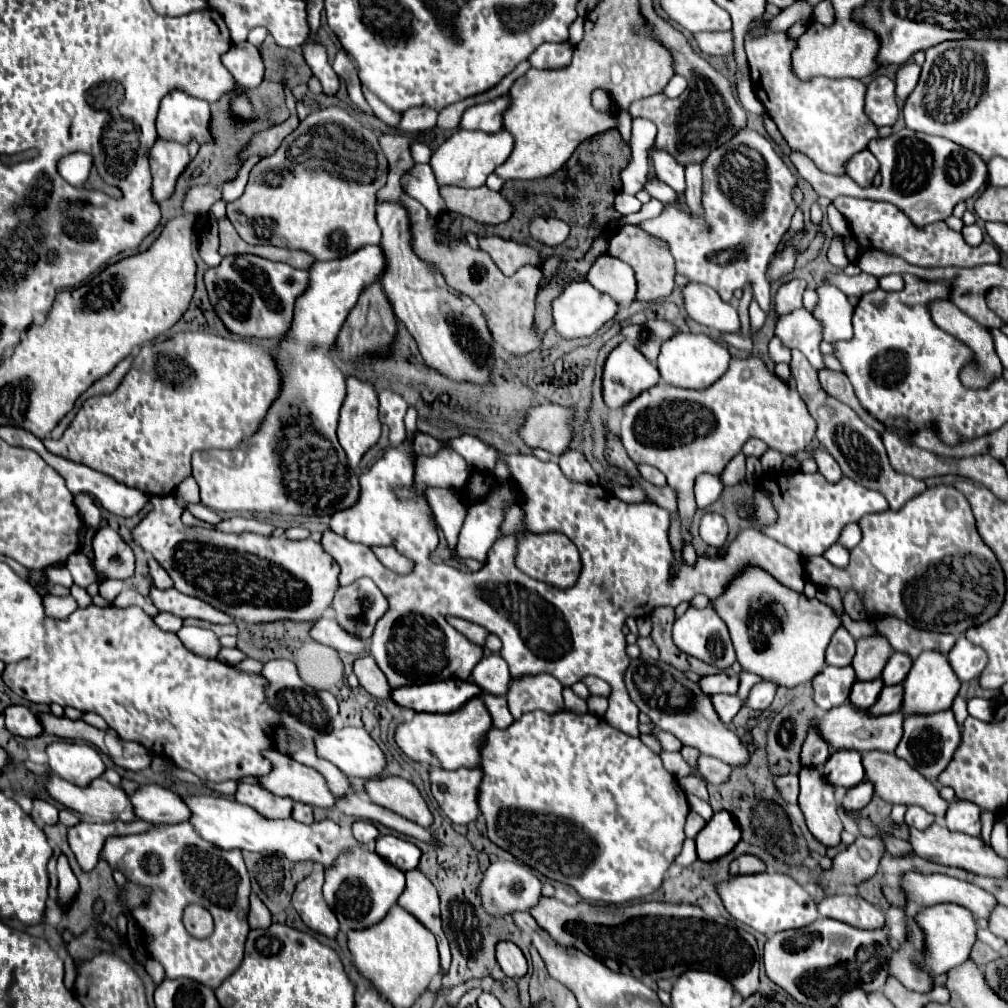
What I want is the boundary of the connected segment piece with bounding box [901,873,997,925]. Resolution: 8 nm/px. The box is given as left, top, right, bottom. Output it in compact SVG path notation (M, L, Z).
M907 873L901 881L901 887L905 889L907 899L911 903L917 903L919 907L937 903L957 903L961 907L967 907L975 915L979 925L985 925L987 917L997 907L997 899L991 893L973 883L947 875Z

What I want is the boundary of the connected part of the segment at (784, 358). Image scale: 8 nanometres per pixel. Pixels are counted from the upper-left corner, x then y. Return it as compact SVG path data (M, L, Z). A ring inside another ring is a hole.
M773 337L769 341L769 359L773 363L789 363L791 361L791 351L785 349L777 337Z

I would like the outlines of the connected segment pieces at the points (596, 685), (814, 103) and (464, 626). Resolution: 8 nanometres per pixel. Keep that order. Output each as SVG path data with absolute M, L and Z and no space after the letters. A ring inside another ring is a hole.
M583 677L583 683L587 685L587 689L591 691L591 695L601 695L601 697L609 697L611 689L605 681L601 681L599 677Z
M769 33L759 39L745 37L753 91L793 149L807 153L819 169L843 175L845 161L863 151L867 143L877 137L877 127L863 113L865 85L859 79L815 77L815 81L807 83L795 81L789 63L793 47L795 41L787 39L785 33Z
M447 617L447 623L453 625L459 633L463 633L469 641L473 641L473 643L477 643L477 645L481 645L481 647L483 647L483 643L485 643L485 637L489 635L487 629L483 629L483 627L475 625L475 623L471 623L471 621L459 619L459 617Z

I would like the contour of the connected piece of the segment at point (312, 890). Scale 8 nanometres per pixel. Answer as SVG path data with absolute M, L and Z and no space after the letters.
M313 871L307 879L303 879L293 893L293 907L309 929L325 937L335 937L339 921L323 901L323 881L323 871Z

